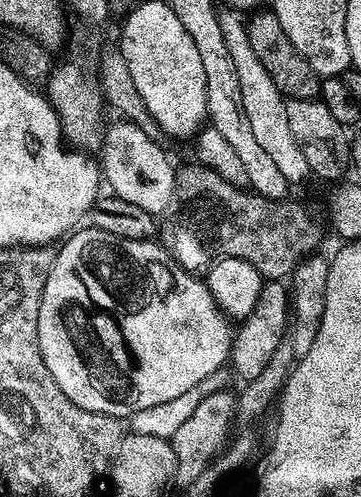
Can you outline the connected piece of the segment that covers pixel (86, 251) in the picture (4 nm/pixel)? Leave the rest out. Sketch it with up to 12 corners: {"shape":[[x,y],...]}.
{"shape":[[157,241],[60,244],[39,349],[75,405],[128,417],[231,355]]}

